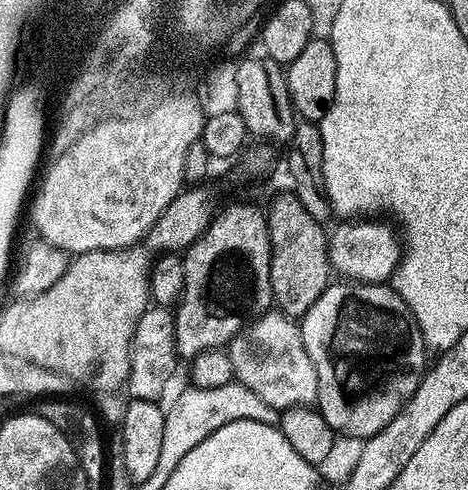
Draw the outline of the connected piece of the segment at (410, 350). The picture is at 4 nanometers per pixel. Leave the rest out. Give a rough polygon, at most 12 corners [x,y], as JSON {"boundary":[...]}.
{"boundary":[[337,281],[300,319],[338,435],[387,428],[427,347],[392,285]]}

